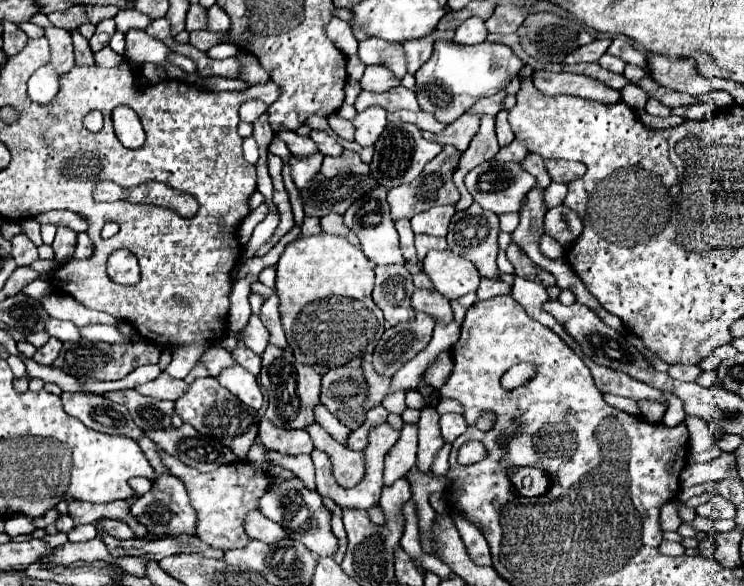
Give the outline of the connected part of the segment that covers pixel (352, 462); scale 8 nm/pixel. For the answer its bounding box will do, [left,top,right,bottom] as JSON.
[305,423,363,487]

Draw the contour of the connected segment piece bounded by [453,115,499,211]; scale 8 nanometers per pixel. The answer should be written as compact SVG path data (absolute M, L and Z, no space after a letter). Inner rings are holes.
M483 115L481 117L481 129L479 133L473 137L469 149L461 155L461 161L459 161L459 167L455 171L455 185L461 193L461 199L459 203L455 205L455 209L467 209L471 203L473 203L473 197L471 193L467 191L463 179L465 175L477 167L479 163L485 163L485 161L491 161L495 155L499 153L499 145L497 145L497 135L495 135L495 117L493 115Z

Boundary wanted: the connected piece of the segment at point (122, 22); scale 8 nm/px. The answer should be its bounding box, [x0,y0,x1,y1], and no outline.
[115,9,153,35]

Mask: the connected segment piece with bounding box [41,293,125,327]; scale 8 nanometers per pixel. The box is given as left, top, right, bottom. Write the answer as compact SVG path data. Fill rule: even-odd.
M51 293L49 297L45 297L41 301L41 305L47 309L47 313L55 319L63 319L63 321L71 321L77 327L85 327L85 325L95 325L95 323L103 323L103 325L123 325L125 321L119 317L109 317L107 313L101 311L91 311L87 307L77 305L75 299L63 295L63 293Z

